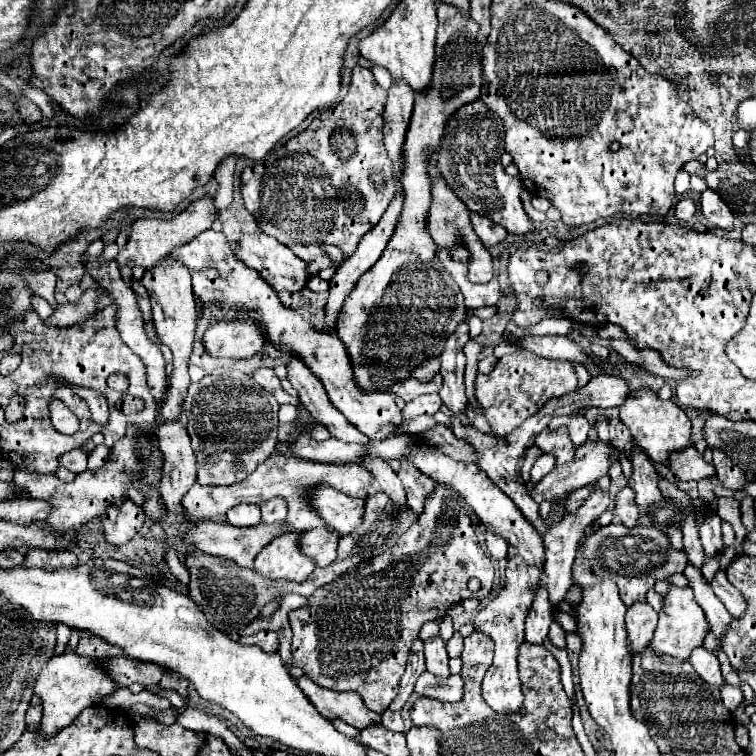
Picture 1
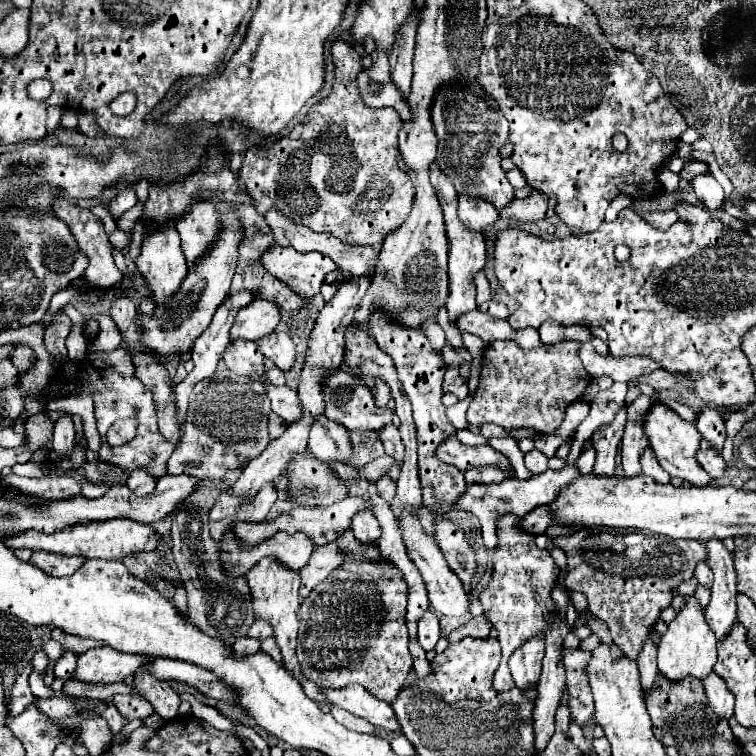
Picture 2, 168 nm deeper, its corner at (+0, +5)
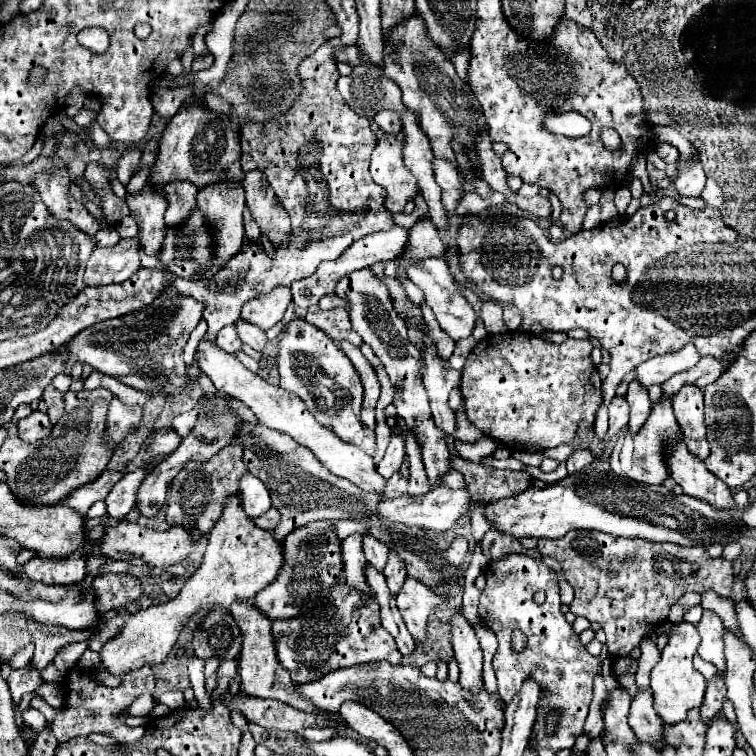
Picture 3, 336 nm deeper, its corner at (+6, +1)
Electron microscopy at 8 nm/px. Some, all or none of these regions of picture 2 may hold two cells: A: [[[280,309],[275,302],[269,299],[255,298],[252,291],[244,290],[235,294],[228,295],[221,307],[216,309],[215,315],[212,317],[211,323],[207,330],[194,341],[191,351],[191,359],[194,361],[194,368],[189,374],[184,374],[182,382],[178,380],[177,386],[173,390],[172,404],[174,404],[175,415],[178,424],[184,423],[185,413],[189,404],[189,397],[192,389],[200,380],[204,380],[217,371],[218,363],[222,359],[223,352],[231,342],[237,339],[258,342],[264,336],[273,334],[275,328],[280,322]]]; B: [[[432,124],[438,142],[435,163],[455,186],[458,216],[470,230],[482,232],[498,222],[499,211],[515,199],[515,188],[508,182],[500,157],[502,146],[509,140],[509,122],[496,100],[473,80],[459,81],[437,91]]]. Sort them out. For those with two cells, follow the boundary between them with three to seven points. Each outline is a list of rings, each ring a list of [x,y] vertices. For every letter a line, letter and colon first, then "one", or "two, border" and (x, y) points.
A: two, border (255, 298), (246, 304), (235, 316), (228, 333), (231, 341)
B: two, border (457, 193), (461, 192), (471, 197), (481, 197), (498, 211)

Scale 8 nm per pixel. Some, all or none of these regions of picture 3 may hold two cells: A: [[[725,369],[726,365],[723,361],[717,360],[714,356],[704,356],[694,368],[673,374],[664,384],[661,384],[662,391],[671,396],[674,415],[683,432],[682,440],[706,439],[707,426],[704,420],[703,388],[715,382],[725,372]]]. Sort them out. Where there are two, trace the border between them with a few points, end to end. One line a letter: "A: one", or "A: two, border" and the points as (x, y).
A: two, border (702, 389), (693, 383), (684, 383), (671, 396)

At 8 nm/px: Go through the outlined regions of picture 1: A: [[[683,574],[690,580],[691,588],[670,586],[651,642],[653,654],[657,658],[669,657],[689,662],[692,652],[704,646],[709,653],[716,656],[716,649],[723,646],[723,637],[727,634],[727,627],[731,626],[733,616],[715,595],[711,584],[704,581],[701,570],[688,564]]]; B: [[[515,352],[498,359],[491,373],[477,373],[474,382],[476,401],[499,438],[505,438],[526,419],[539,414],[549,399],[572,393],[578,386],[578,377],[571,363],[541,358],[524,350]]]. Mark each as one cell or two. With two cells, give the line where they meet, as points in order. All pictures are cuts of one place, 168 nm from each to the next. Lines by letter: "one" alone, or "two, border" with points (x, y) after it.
A: two, border (691, 588), (690, 590), (695, 601), (705, 614), (710, 628), (704, 637), (704, 645)
B: one

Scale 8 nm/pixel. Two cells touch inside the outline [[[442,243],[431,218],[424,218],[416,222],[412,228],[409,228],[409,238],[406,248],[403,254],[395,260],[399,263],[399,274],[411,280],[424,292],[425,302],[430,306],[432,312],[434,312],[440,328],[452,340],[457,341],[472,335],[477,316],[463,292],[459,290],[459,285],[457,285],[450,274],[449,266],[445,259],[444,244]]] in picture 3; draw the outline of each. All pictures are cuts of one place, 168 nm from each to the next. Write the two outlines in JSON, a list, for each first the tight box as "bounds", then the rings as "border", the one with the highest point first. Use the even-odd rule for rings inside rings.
[{"bounds":[395,218,445,275],"border":[[[431,218],[416,222],[409,228],[409,238],[403,254],[395,260],[399,263],[398,272],[405,275],[406,268],[425,258],[445,257],[445,248]]]},{"bounds":[404,257,477,340],"border":[[[445,257],[419,260],[406,268],[404,277],[411,280],[411,282],[424,292],[426,304],[428,304],[432,312],[434,312],[440,328],[442,328],[452,340],[462,340],[462,338],[468,338],[472,335],[474,323],[476,323],[477,320],[476,313],[465,298],[463,292],[459,290],[459,285],[457,285],[453,276],[451,276]]]}]

